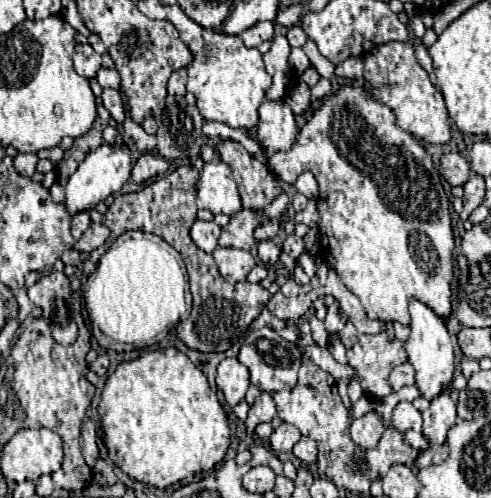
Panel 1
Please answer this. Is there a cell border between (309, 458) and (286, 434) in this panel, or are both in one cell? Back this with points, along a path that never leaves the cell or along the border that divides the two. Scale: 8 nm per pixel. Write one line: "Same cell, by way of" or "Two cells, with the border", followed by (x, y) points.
Two cells, with the border (291, 454), (293, 451), (293, 447), (296, 445), (296, 442), (298, 442), (298, 440), (300, 440), (300, 438), (303, 435)

